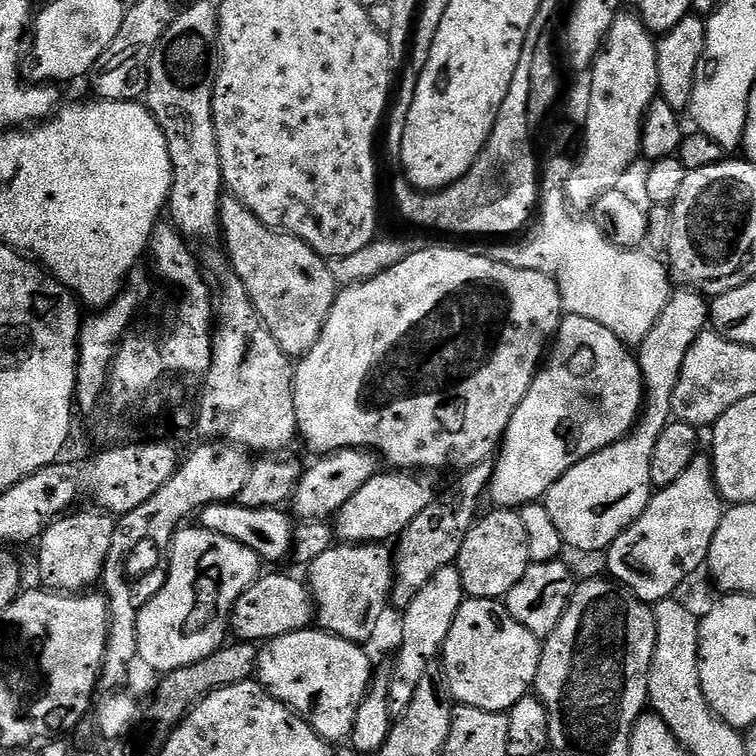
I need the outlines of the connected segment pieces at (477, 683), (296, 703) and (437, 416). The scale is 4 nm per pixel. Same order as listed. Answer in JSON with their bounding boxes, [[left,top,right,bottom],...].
[[442,598,541,713],[255,630,374,742],[294,248,565,470]]

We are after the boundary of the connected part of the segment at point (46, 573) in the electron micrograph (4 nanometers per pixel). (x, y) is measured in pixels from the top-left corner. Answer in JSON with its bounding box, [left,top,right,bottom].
[38,510,116,594]

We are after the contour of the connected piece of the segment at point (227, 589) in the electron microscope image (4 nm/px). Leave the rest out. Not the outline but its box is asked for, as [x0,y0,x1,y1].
[137,526,262,674]

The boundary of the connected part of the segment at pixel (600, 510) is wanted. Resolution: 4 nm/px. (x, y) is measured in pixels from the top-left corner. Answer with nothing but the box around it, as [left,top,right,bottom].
[542,290,710,553]

